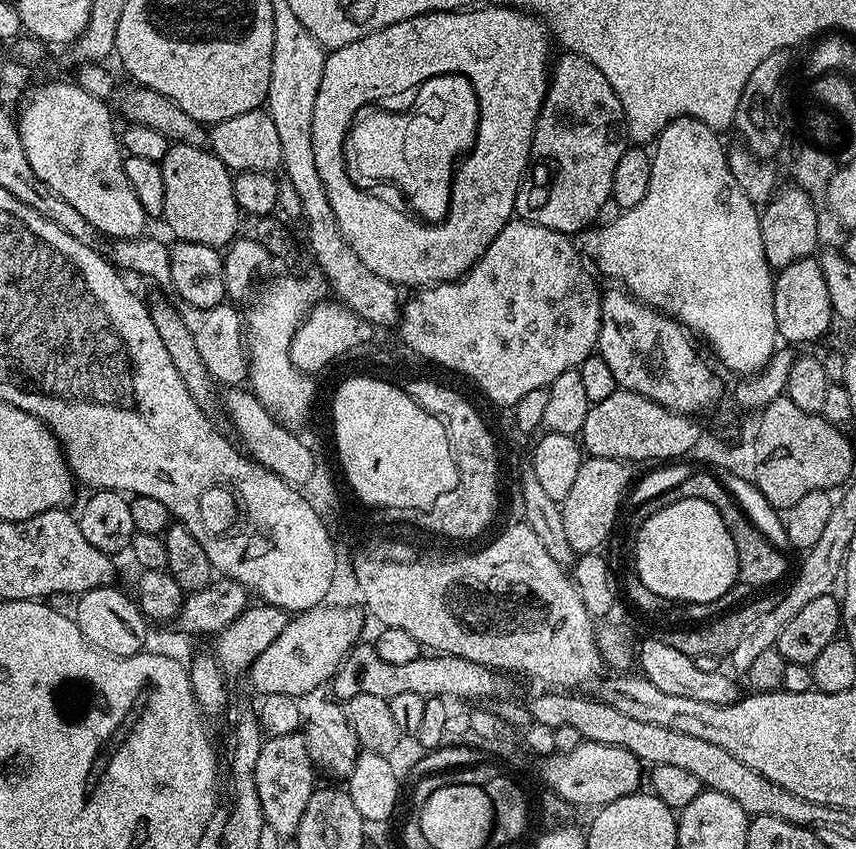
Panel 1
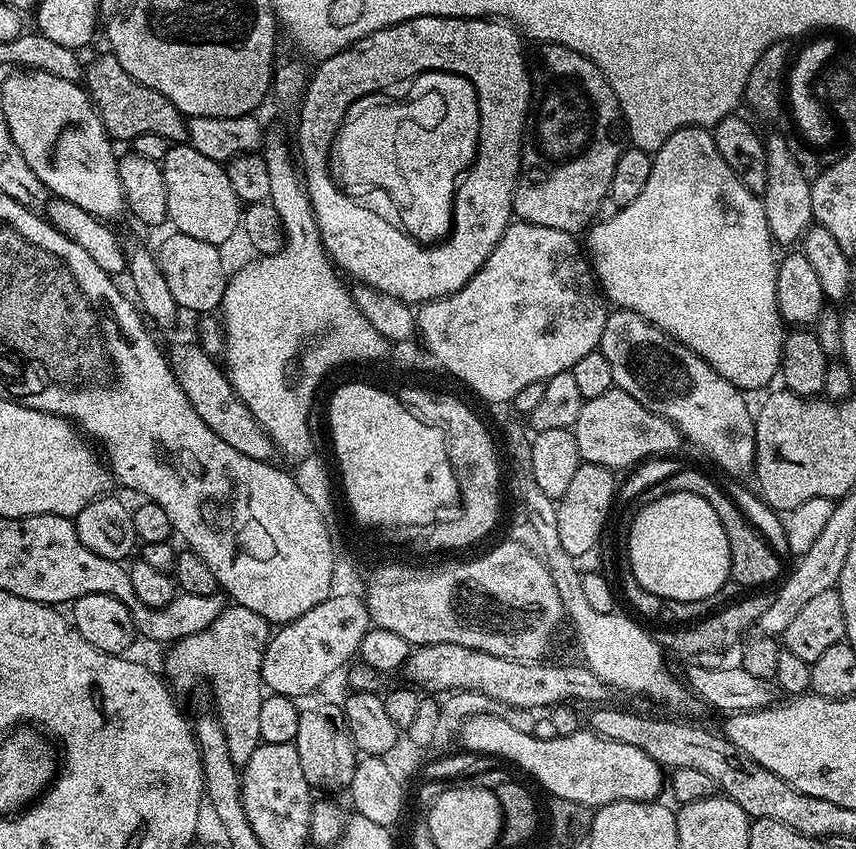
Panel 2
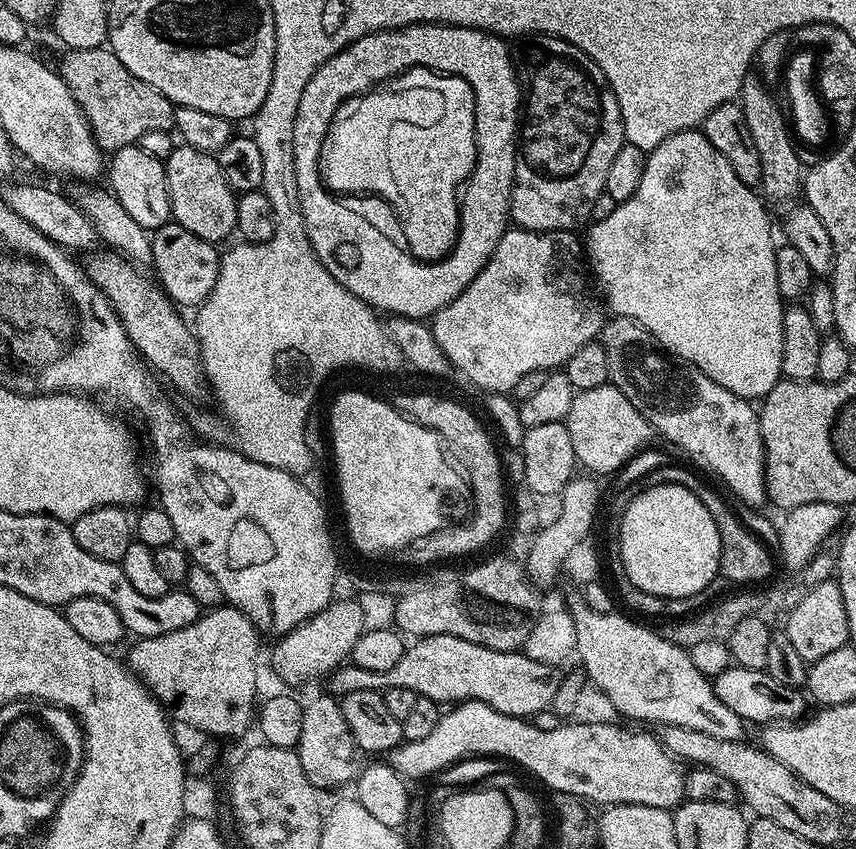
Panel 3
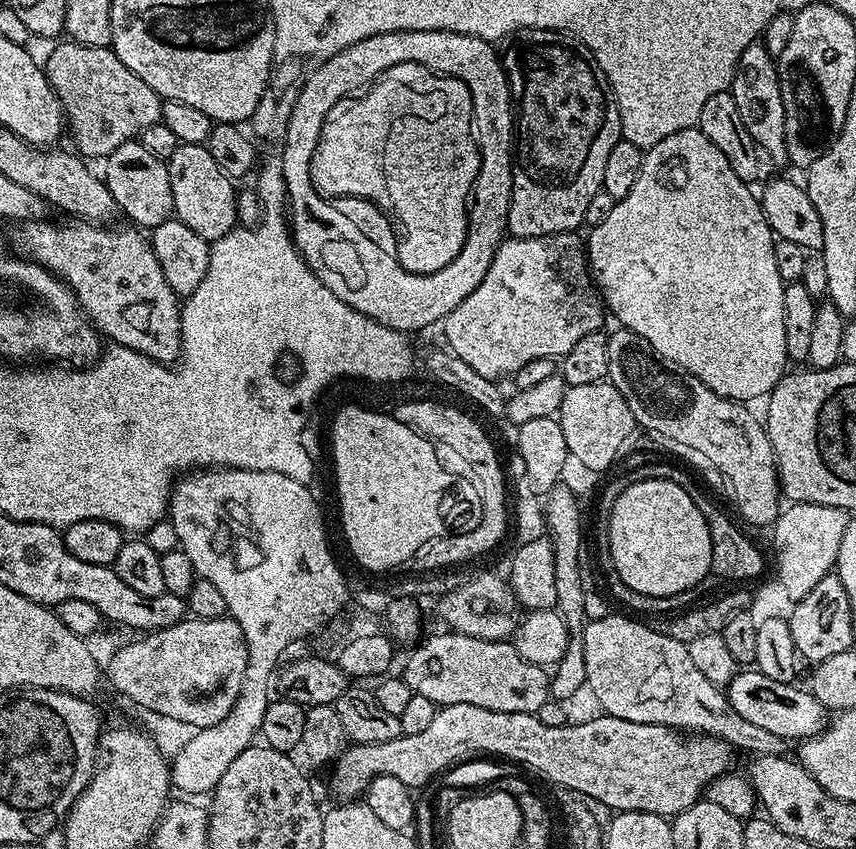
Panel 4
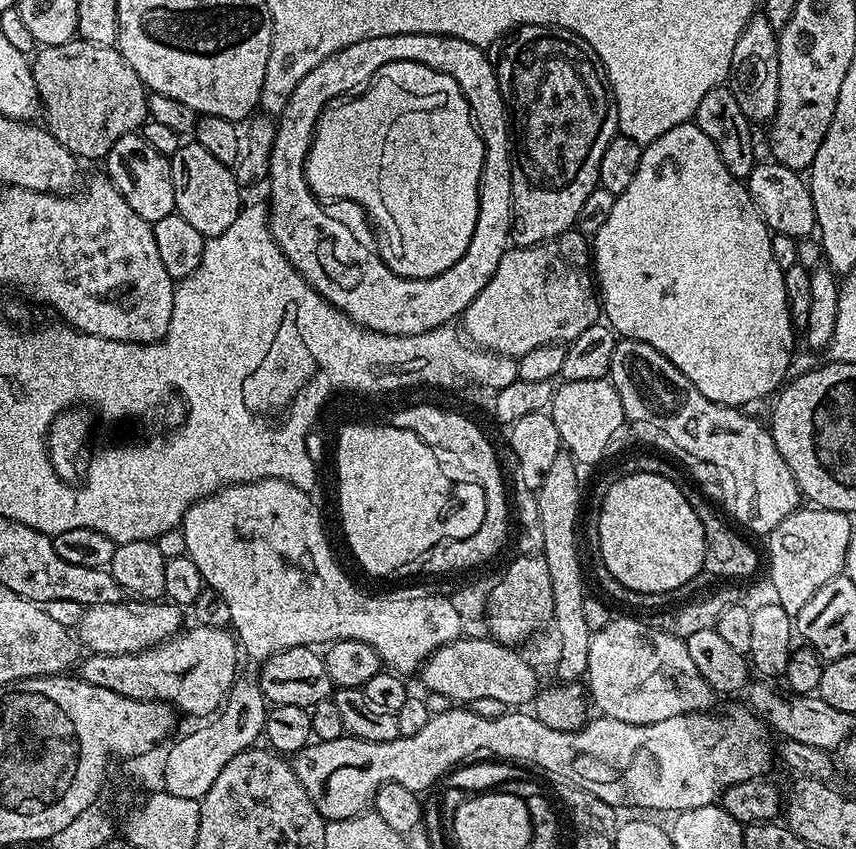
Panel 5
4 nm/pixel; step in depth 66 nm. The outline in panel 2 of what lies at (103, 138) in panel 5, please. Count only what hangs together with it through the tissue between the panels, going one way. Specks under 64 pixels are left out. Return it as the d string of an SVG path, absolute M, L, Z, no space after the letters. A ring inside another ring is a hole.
M105 54L92 65L87 65L86 91L113 141L131 142L138 138L138 134L158 134L172 144L183 144L188 139L188 122L184 113L176 109L170 98L126 74L114 55Z

